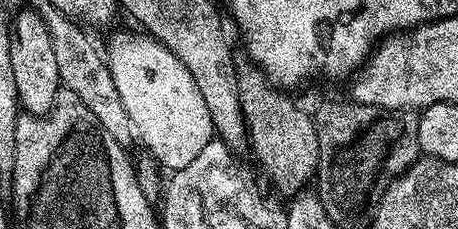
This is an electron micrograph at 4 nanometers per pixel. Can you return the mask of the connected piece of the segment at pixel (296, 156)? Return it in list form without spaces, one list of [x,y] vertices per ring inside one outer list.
[[[235,56],[234,69],[238,72],[249,150],[254,151],[254,157],[262,164],[267,179],[286,199],[293,198],[309,186],[306,185],[309,181],[311,184],[315,180],[318,172],[318,128],[314,126],[314,118],[286,94],[289,92],[285,88],[268,80],[249,56]]]

